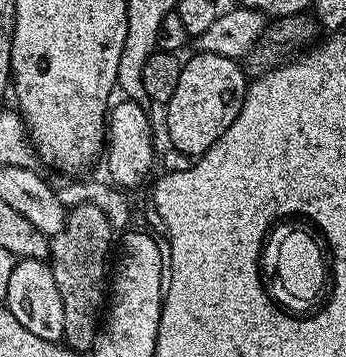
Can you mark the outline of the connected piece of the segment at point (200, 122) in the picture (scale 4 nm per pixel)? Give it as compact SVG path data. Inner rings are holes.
M194 53L190 60L187 58L182 64L176 93L172 93L172 101L164 107L169 146L189 157L203 155L220 137L220 133L236 121L247 86L248 76L237 59L212 53Z

